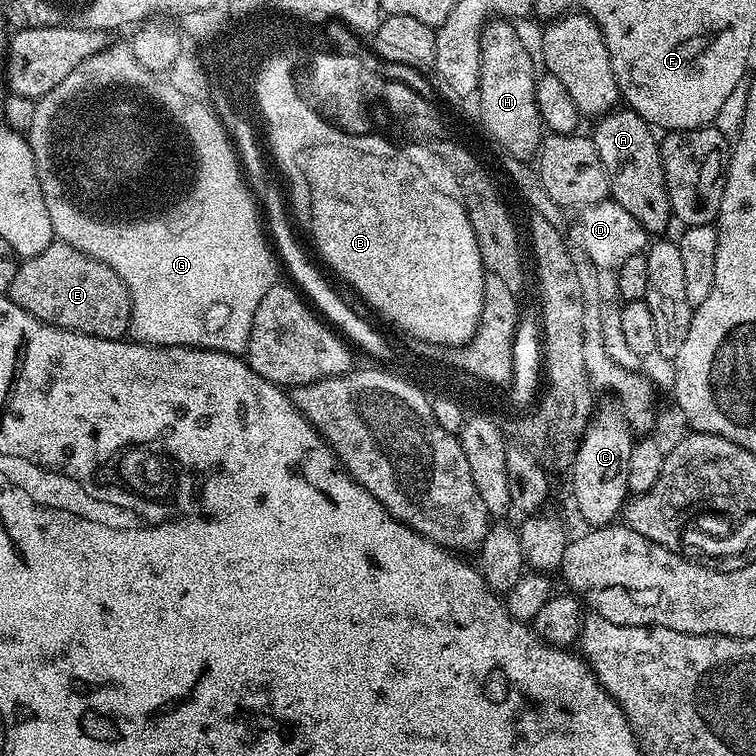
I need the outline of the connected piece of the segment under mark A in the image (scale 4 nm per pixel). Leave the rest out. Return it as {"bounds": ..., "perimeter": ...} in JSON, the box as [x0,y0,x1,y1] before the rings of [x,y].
{"bounds":[590,106,674,234],"perimeter":[[[627,106],[617,107],[595,121],[596,129],[590,139],[602,158],[602,166],[608,175],[608,191],[611,199],[634,214],[649,234],[664,234],[674,217],[670,206],[670,194],[666,186],[664,163],[660,157],[660,140],[651,124]]]}

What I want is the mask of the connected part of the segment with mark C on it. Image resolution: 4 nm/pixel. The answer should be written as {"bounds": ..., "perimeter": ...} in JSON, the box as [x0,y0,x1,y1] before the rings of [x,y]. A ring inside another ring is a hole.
{"bounds":[570,402,634,526],"perimeter":[[[609,402],[595,409],[592,421],[580,440],[580,449],[570,461],[572,468],[572,496],[576,499],[576,508],[588,526],[611,524],[621,515],[622,509],[629,499],[628,475],[630,474],[630,450],[634,443],[634,432],[623,412],[615,403]]]}

